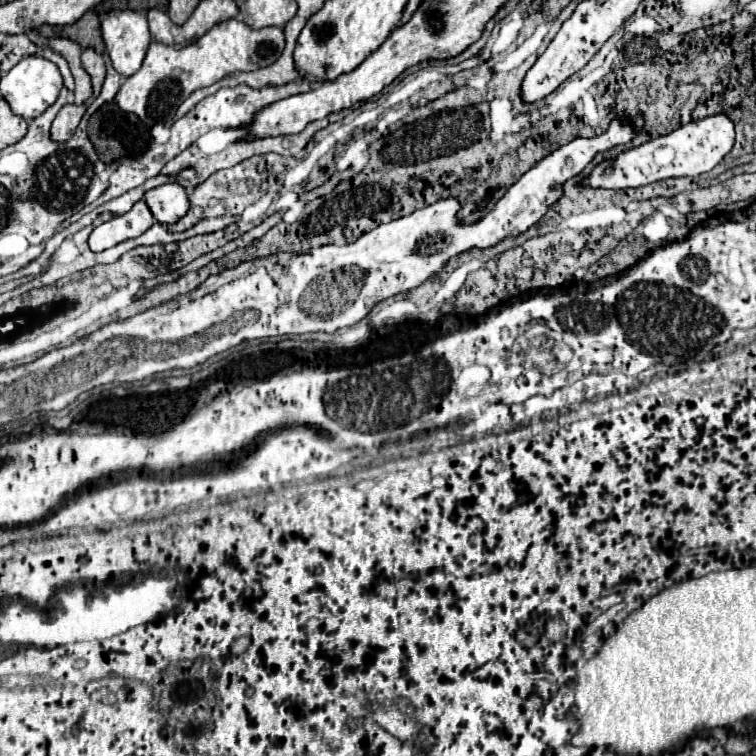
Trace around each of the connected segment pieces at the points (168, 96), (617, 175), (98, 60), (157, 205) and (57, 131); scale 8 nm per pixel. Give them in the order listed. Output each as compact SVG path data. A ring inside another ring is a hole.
M225 20L215 24L197 42L175 50L161 42L151 42L143 66L125 80L115 96L117 106L123 112L137 114L141 120L171 122L181 102L185 102L195 90L215 84L217 80L235 72L253 72L257 68L271 66L285 48L285 36L281 28L269 26L251 30L241 20Z
M715 114L697 122L689 122L673 130L671 134L659 136L657 140L649 140L633 150L625 150L615 160L601 162L585 182L593 188L639 188L665 178L697 176L713 170L721 162L721 158L733 148L733 142L735 142L733 122L723 114ZM607 168L611 168L611 174L605 174Z
M87 48L87 50L83 50L81 62L83 62L83 68L87 70L87 74L91 76L93 92L97 96L97 92L101 92L101 86L103 86L103 80L105 80L105 62L103 62L103 56L97 54L93 48Z
M163 184L159 188L145 192L145 202L155 220L161 224L175 224L189 210L185 188L177 184Z
M67 104L67 106L63 106L63 108L59 110L59 114L57 114L57 118L53 120L51 138L53 138L53 140L59 140L59 142L69 140L71 134L75 132L77 124L81 122L85 110L87 110L85 104L81 104L81 106L77 106L77 104Z

